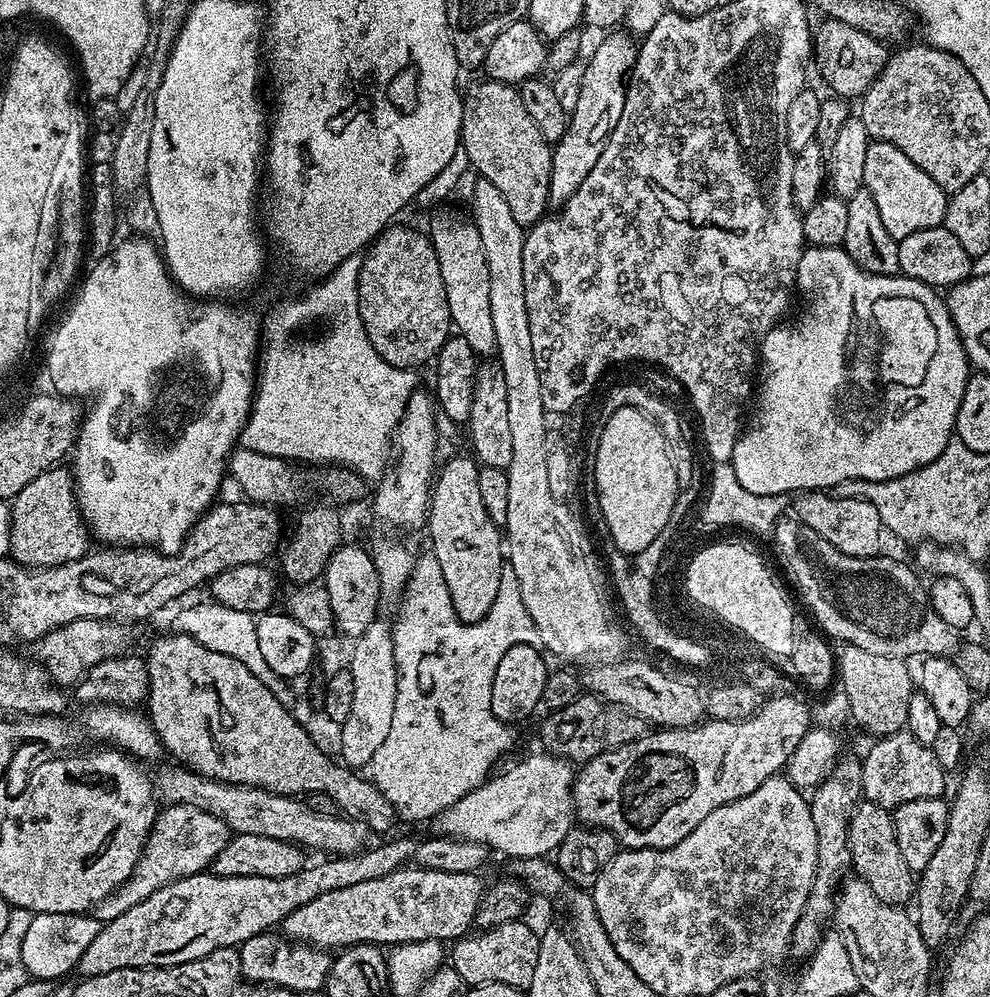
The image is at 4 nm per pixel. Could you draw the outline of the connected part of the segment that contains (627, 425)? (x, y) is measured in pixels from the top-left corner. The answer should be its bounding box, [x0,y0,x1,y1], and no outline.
[594,407,681,551]

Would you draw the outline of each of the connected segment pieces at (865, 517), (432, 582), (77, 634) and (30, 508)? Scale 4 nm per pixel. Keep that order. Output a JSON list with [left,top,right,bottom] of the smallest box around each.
[[790,490,882,558],[370,554,540,820],[37,619,130,688],[10,466,90,568]]

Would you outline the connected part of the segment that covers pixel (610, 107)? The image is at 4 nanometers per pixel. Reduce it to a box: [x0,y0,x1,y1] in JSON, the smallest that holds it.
[548,30,638,206]

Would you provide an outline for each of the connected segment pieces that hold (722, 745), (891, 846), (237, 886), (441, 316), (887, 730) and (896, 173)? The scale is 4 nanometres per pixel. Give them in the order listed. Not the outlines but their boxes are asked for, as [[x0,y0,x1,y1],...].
[[578,694,813,849],[848,800,914,906],[76,838,418,979],[356,223,453,370],[838,644,914,738],[862,140,949,242]]

